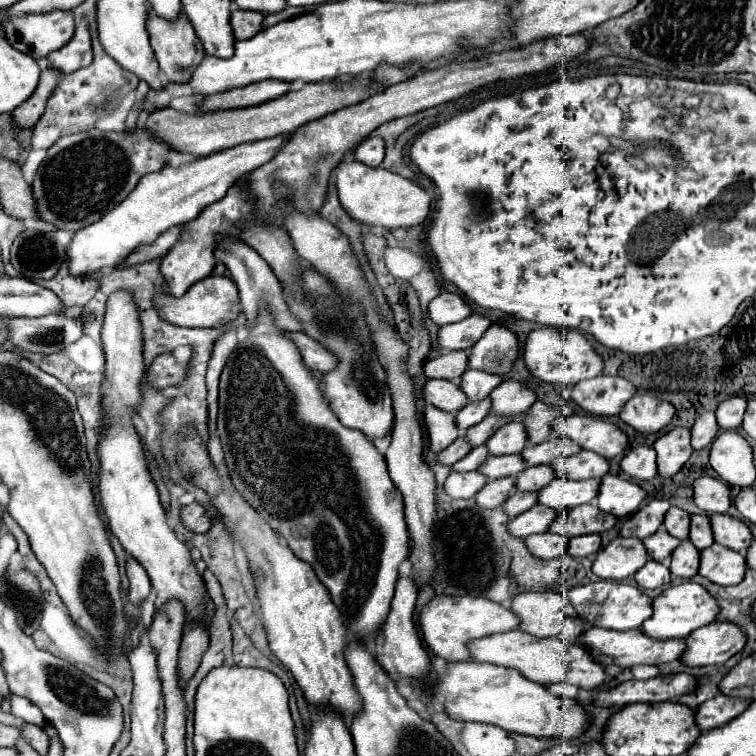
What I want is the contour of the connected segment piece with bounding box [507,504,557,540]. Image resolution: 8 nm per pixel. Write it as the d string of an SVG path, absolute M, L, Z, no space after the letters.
M535 504L533 508L529 508L527 512L515 516L509 524L507 530L511 536L525 540L531 534L541 534L549 530L549 524L555 520L557 512L551 508L545 508L541 504Z

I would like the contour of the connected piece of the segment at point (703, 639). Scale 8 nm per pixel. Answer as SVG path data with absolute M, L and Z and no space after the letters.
M713 622L709 626L693 630L685 638L685 650L679 662L689 668L719 666L727 662L733 654L741 652L745 642L747 638L739 626Z

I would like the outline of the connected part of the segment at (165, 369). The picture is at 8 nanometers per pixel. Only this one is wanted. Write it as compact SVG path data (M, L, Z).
M161 354L147 368L147 384L157 390L177 386L181 382L181 376L185 376L185 368L187 364L179 364L171 354Z

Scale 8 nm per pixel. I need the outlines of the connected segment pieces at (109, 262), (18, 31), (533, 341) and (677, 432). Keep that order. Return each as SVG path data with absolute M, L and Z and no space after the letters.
M275 136L253 144L241 144L237 148L227 148L225 152L209 154L197 162L189 162L179 168L165 166L161 172L145 176L125 202L97 222L75 232L73 242L67 248L69 274L85 276L103 268L115 268L141 244L153 244L169 228L195 220L205 206L221 200L241 176L269 162L273 154L279 152L285 138L287 136Z
M49 12L45 16L19 16L3 20L5 36L19 52L39 60L65 46L75 32L73 12Z
M537 328L527 336L525 348L523 348L523 360L529 372L551 384L571 386L587 378L595 378L603 370L601 356L593 350L593 346L585 340L581 332L573 330L561 330L561 328Z
M673 428L653 442L653 450L657 452L657 474L663 478L671 478L683 468L693 452L689 444L689 430Z

